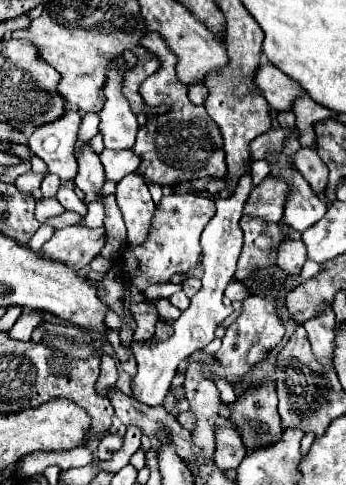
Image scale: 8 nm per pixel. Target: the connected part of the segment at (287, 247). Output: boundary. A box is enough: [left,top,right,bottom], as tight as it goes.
[275,240,307,276]

